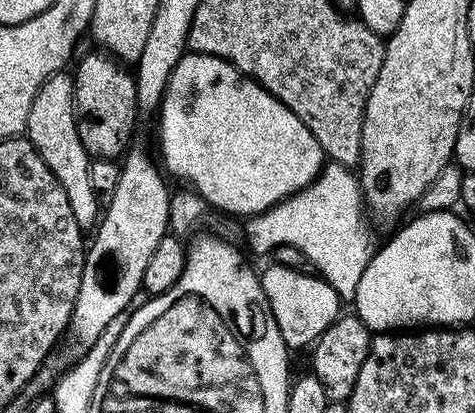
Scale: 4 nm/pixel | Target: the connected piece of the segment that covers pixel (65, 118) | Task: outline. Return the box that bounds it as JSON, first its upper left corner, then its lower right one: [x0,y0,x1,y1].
[24,70,99,231]

